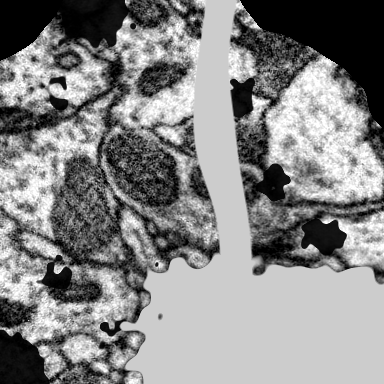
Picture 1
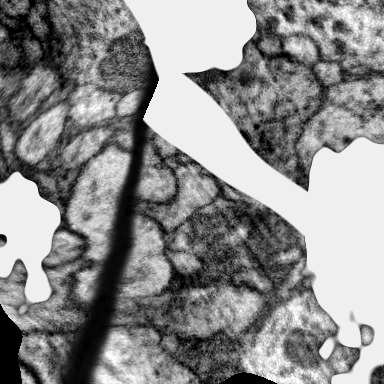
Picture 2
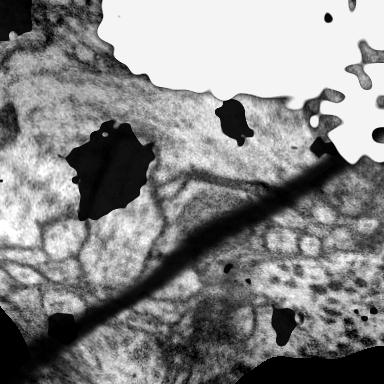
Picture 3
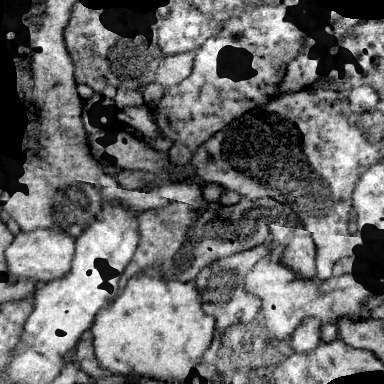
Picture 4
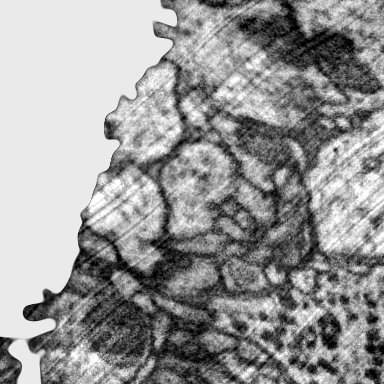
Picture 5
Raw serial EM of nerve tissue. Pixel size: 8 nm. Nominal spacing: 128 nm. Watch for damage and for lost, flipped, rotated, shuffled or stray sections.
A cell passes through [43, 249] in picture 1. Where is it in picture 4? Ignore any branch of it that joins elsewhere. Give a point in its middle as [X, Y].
[301, 73]

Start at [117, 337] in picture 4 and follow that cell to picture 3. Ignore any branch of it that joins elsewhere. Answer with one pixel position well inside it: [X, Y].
[113, 255]

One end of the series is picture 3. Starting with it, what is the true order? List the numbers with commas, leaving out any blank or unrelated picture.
3, 5, 2, 4, 1

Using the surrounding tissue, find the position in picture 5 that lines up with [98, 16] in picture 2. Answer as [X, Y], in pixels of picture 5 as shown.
[69, 370]

